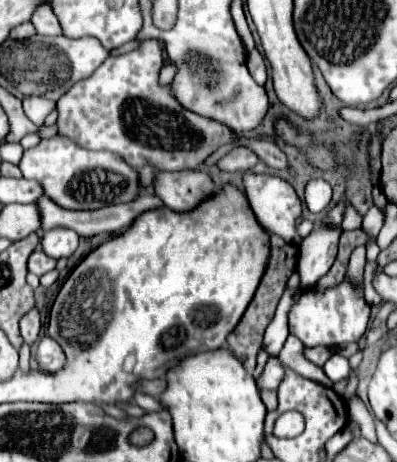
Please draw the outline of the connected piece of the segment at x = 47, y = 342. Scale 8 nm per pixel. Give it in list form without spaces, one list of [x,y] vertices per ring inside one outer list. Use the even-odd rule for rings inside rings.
[[[46,336],[38,344],[38,356],[36,356],[36,360],[38,360],[40,370],[58,372],[66,364],[66,354],[64,354],[64,350],[60,348],[60,344],[56,340],[52,340],[50,336]]]

